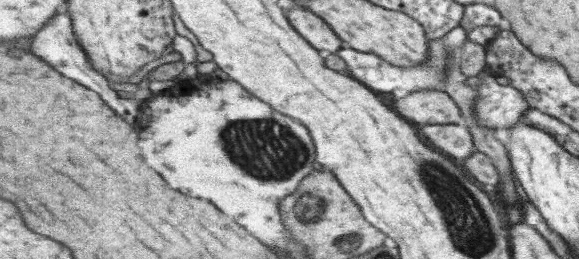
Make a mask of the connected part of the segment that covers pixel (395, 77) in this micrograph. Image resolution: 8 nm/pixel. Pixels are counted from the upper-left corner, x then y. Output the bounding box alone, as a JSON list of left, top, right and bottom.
[338,25,467,93]

